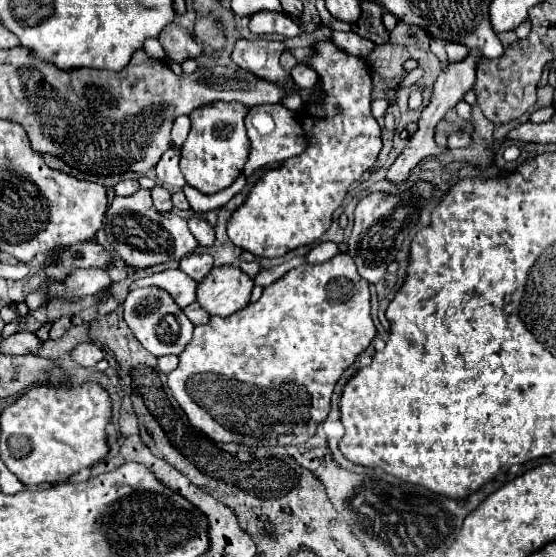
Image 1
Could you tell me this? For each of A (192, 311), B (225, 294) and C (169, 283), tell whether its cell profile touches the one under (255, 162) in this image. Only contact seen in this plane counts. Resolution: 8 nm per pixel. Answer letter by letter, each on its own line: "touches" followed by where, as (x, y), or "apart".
A: apart
B: apart
C: apart

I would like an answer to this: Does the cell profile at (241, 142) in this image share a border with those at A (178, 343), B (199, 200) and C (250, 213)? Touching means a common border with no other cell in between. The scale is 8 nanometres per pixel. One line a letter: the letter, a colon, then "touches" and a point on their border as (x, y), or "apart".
A: apart
B: touches (213, 192)
C: apart

